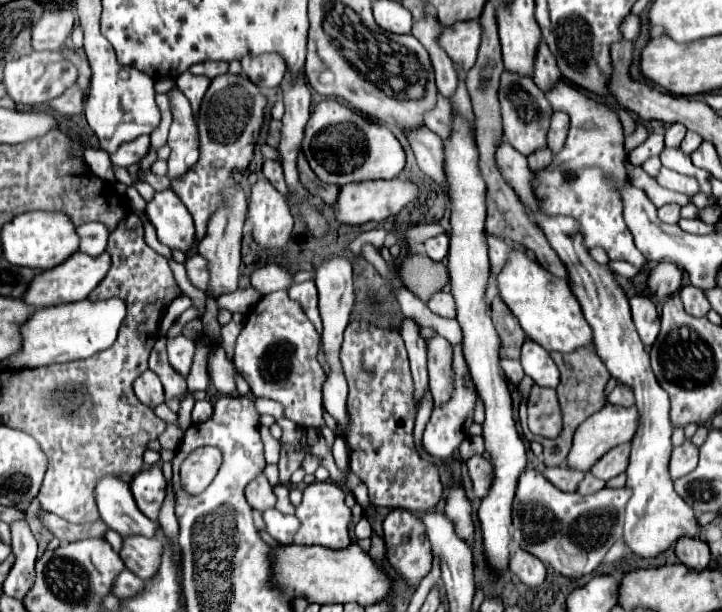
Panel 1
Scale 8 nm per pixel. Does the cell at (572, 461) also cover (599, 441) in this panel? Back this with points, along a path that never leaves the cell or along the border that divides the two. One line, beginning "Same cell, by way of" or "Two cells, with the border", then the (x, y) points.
Same cell, by way of (585, 451)

